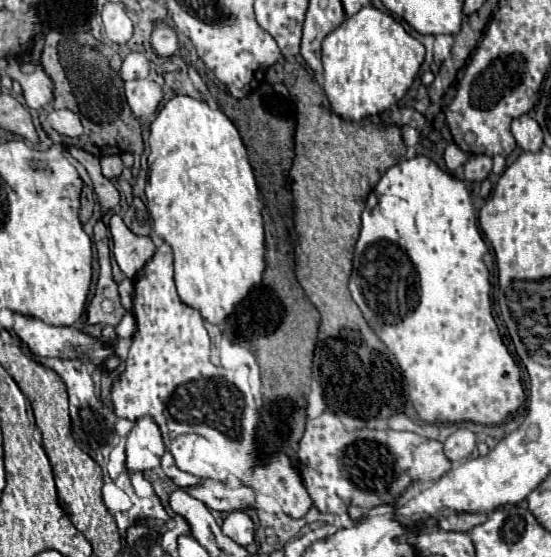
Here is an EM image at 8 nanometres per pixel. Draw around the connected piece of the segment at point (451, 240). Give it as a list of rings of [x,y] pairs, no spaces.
[[[419,155],[415,159],[405,159],[397,165],[393,165],[377,183],[377,187],[369,193],[367,205],[363,211],[363,227],[361,227],[361,237],[355,245],[355,259],[353,259],[353,275],[349,281],[349,291],[353,295],[353,301],[359,305],[363,317],[371,325],[371,329],[379,335],[379,339],[391,349],[395,355],[399,367],[403,369],[405,379],[405,391],[409,397],[415,411],[419,417],[427,423],[463,423],[463,421],[473,421],[473,423],[483,423],[483,425],[495,425],[505,421],[513,411],[521,407],[525,401],[525,391],[521,387],[521,371],[511,357],[509,349],[505,347],[499,329],[495,325],[495,319],[491,315],[491,299],[489,299],[489,271],[483,263],[483,255],[487,253],[487,245],[479,233],[477,215],[472,204],[471,193],[465,183],[455,179],[451,173],[443,171],[435,161],[431,161],[425,155]]]

